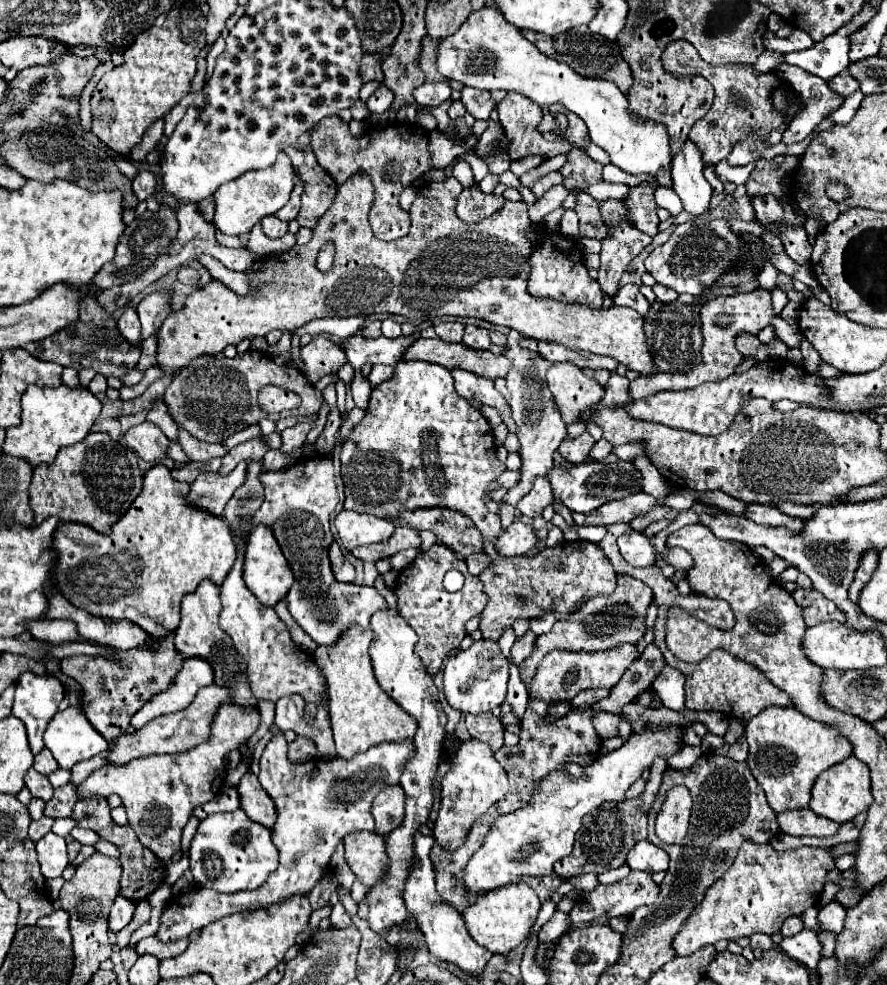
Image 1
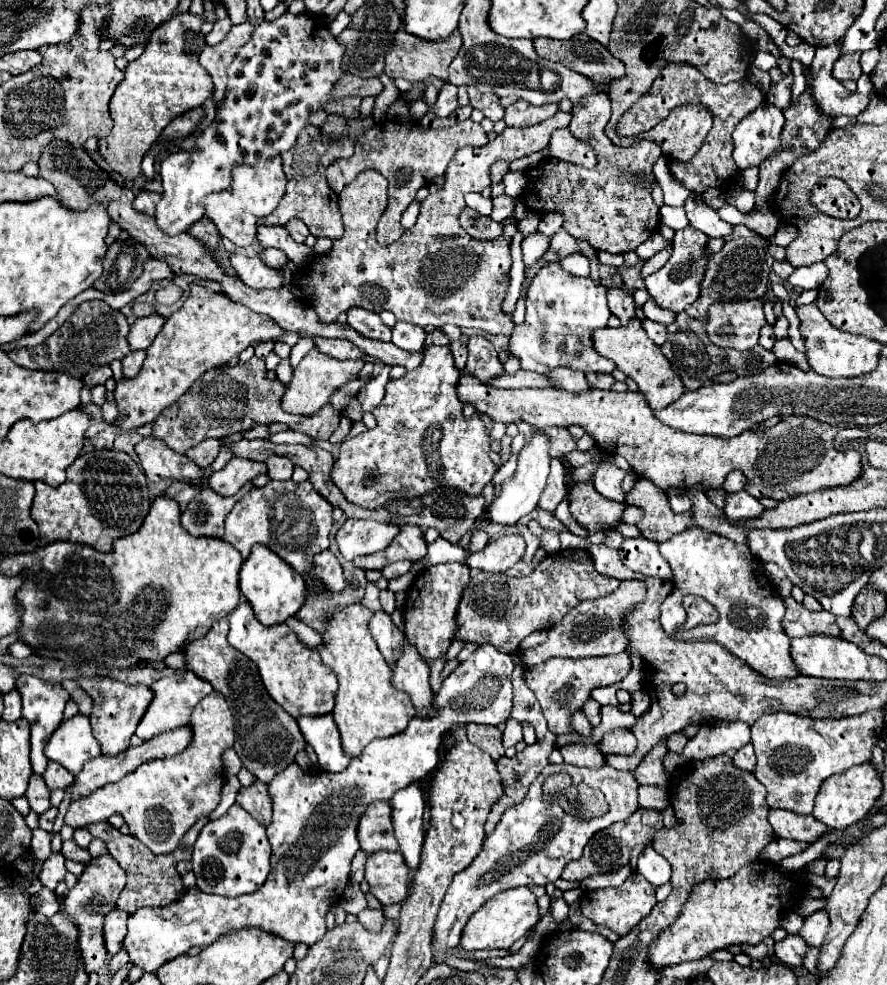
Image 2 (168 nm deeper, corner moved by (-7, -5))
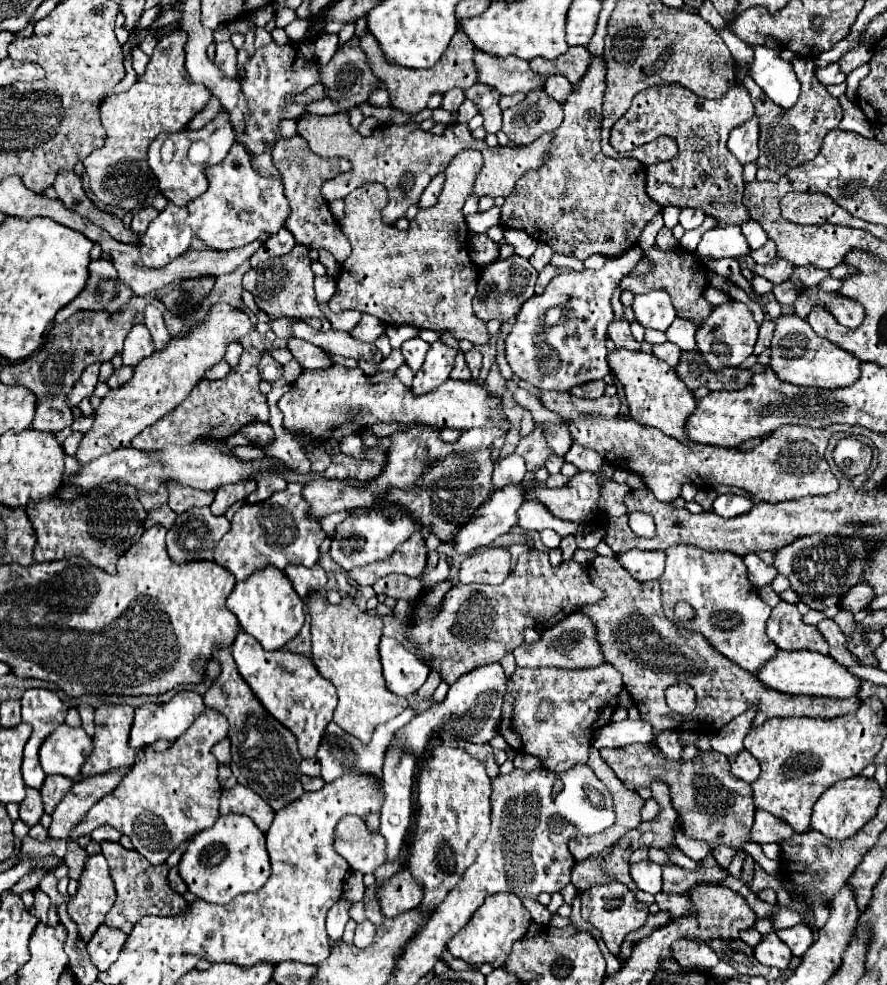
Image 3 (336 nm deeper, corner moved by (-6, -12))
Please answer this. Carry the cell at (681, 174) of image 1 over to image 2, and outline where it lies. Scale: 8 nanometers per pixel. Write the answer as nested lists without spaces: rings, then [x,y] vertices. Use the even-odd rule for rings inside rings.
[[[693,192],[685,200],[685,210],[687,210],[691,226],[697,228],[697,230],[701,230],[701,232],[705,232],[711,238],[725,238],[733,230],[731,224],[727,224],[727,222],[723,222],[719,218],[719,212],[715,208],[707,206],[703,202],[703,198],[697,196],[697,194],[693,194]]]

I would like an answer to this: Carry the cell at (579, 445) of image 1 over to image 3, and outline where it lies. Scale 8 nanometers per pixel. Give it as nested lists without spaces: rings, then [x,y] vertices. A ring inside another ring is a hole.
[[[534,427],[534,431],[520,439],[516,453],[526,459],[526,467],[530,473],[536,473],[544,467],[544,461],[552,455],[552,449],[546,445],[546,439],[542,435],[542,429]]]

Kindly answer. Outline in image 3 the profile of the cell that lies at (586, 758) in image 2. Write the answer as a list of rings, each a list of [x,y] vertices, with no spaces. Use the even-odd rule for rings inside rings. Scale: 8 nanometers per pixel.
[[[606,663],[594,669],[516,667],[504,693],[500,735],[514,751],[542,759],[544,767],[552,773],[584,765],[590,741],[596,729],[612,721],[622,689],[622,675]]]

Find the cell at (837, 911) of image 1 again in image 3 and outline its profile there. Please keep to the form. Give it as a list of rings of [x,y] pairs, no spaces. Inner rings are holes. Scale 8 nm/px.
[[[798,923],[798,925],[790,927],[790,929],[780,929],[780,931],[776,931],[776,935],[790,947],[792,955],[796,955],[796,957],[802,957],[806,953],[806,949],[814,941],[812,929],[808,925],[804,925],[804,923]]]

